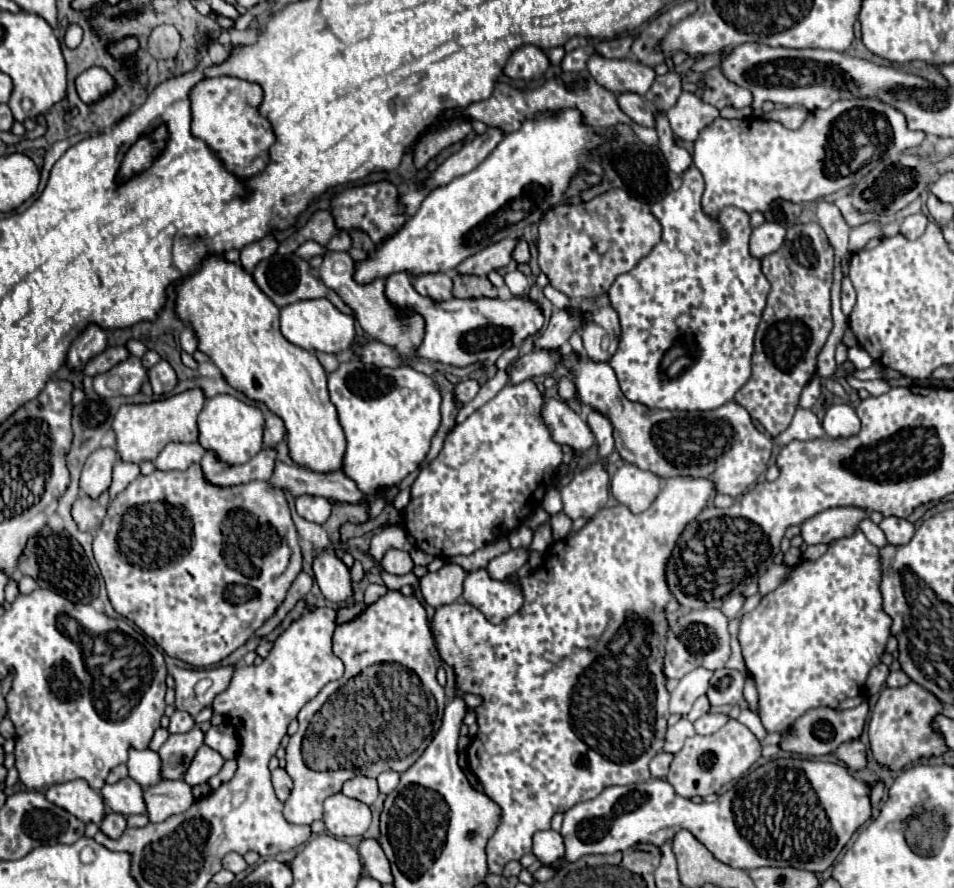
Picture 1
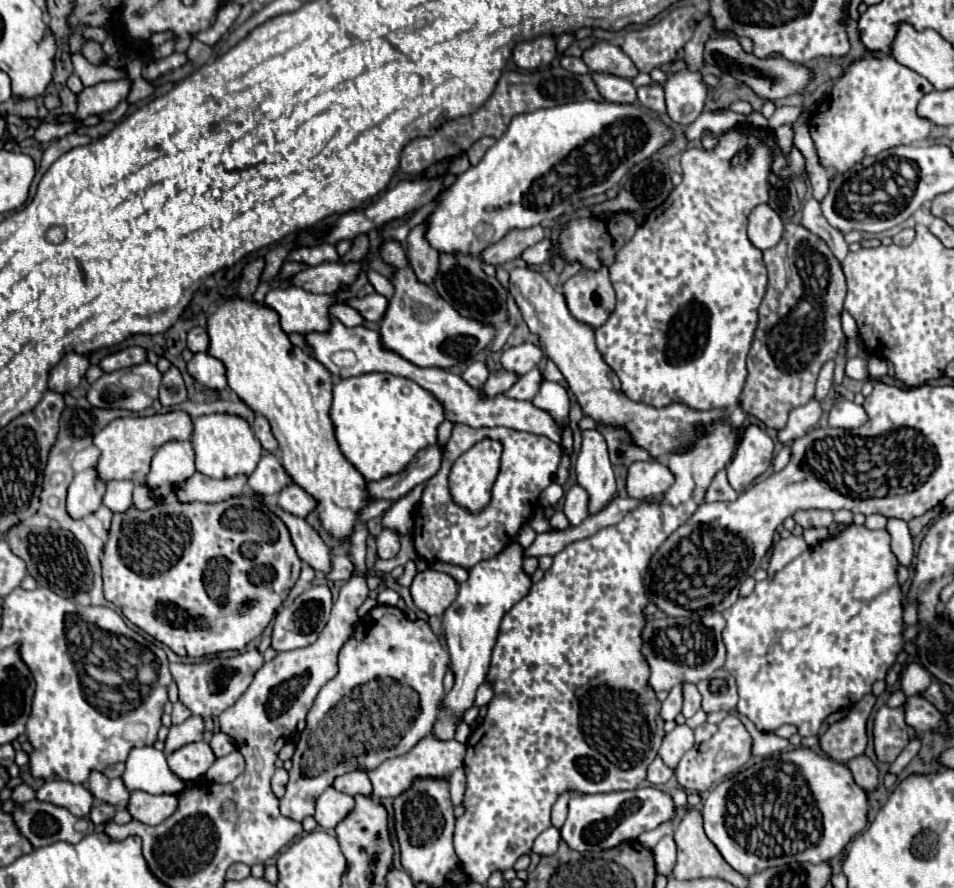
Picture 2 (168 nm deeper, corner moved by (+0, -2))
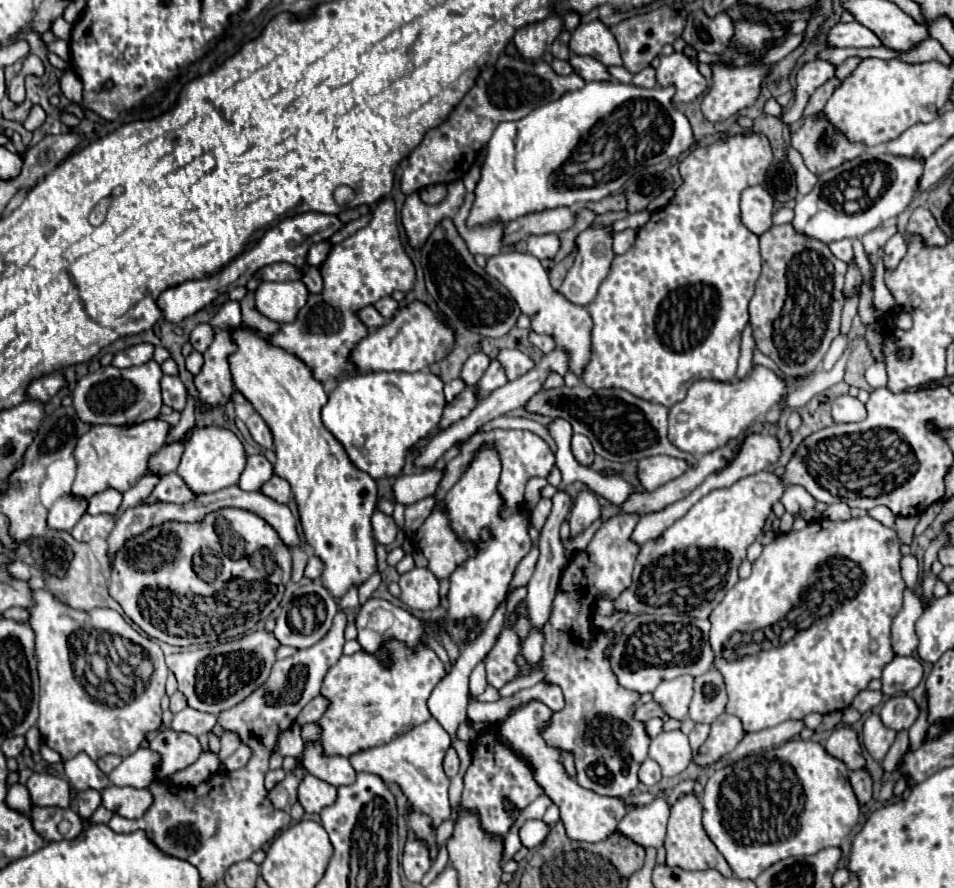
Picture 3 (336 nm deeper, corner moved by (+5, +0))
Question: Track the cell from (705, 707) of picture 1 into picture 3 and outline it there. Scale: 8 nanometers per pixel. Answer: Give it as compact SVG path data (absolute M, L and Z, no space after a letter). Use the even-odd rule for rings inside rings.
M681 675L671 681L663 681L653 693L653 699L661 701L665 713L673 719L687 717L691 697L693 697L693 677L689 675Z

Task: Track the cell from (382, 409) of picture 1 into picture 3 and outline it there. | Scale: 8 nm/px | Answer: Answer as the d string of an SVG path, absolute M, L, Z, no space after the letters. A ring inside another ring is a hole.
M375 371L339 381L323 407L323 425L345 447L353 465L373 479L397 477L411 449L441 423L445 409L443 381L431 371Z

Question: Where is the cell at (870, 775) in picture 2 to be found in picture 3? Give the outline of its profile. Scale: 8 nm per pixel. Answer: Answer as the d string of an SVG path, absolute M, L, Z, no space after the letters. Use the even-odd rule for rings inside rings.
M867 769L849 771L849 781L851 781L853 791L855 791L861 805L873 797L873 779L871 779L871 773Z

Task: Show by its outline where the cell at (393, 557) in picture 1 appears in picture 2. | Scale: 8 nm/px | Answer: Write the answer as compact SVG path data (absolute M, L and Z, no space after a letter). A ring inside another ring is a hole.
M382 529L376 543L378 543L378 557L382 557L382 559L390 559L400 551L398 533L392 529Z

